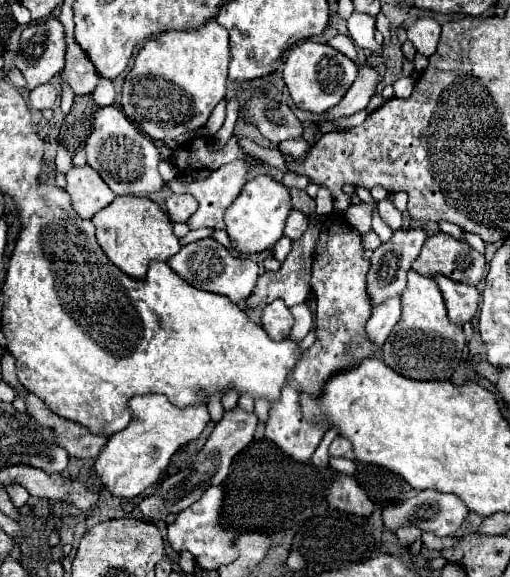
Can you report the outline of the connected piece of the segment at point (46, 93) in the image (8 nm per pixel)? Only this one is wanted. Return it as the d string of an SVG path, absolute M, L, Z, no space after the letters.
M46 83L46 85L40 85L36 87L32 93L30 93L30 105L34 109L52 109L58 101L58 89L52 85L52 83Z

